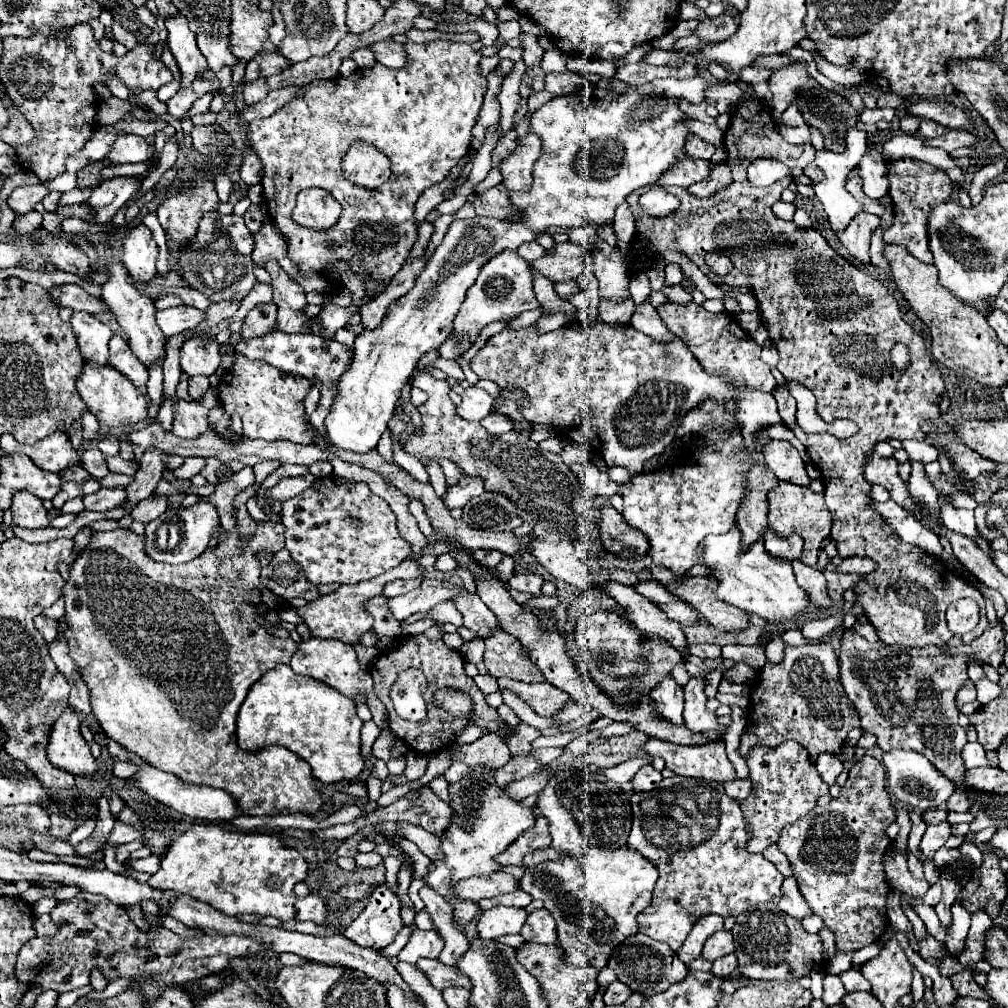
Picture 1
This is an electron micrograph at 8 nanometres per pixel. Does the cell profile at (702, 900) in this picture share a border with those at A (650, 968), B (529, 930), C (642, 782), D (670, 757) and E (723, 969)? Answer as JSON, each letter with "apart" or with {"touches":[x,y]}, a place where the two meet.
{"A":{"touches":[658,940]},"B":"apart","C":{"touches":[649,790]},"D":{"touches":[698,778]},"E":"apart"}

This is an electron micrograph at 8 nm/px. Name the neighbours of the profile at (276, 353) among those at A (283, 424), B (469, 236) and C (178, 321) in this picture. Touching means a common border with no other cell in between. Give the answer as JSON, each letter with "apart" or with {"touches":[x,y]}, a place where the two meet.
{"A":{"touches":[275,367]},"B":{"touches":[336,389]},"C":"apart"}

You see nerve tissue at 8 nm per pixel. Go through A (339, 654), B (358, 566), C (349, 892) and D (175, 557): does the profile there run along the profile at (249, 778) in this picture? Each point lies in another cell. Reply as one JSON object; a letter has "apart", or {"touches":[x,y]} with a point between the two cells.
{"A":{"touches":[292,654]},"B":{"touches":[284,532]},"C":"apart","D":{"touches":[166,562]}}

